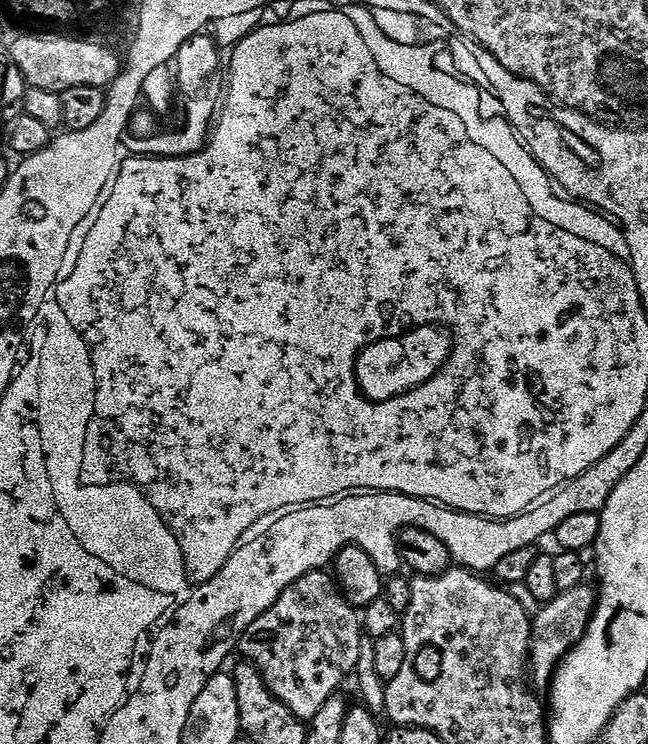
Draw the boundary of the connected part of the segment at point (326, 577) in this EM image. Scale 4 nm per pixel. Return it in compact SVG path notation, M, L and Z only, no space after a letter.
M331 571L311 572L294 582L280 595L278 602L259 616L238 640L238 652L262 674L266 686L299 720L310 722L332 696L341 691L344 679L351 677L359 662L362 616L340 592Z

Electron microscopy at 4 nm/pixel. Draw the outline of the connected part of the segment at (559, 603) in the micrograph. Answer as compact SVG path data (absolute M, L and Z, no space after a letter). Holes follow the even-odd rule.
M587 583L579 584L574 590L560 593L554 602L543 605L532 621L532 647L530 649L530 680L537 689L547 689L556 674L556 667L564 660L574 645L584 636L592 613L596 611L598 592ZM537 684L537 685L536 685ZM540 687L540 688L539 688Z

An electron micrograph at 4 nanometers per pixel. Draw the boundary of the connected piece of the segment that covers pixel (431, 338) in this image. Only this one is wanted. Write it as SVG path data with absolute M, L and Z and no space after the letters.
M421 325L365 347L356 360L356 381L368 400L376 403L393 400L436 376L447 365L451 353L451 335L445 329Z

